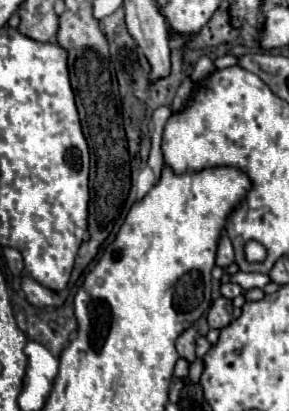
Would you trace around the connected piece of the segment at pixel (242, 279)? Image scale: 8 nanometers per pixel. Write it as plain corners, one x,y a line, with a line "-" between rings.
238,271
238,273
232,275
232,283
238,283
244,291
254,289
254,287
262,289
266,283
270,283
270,277
262,275
262,273
242,273
242,271

